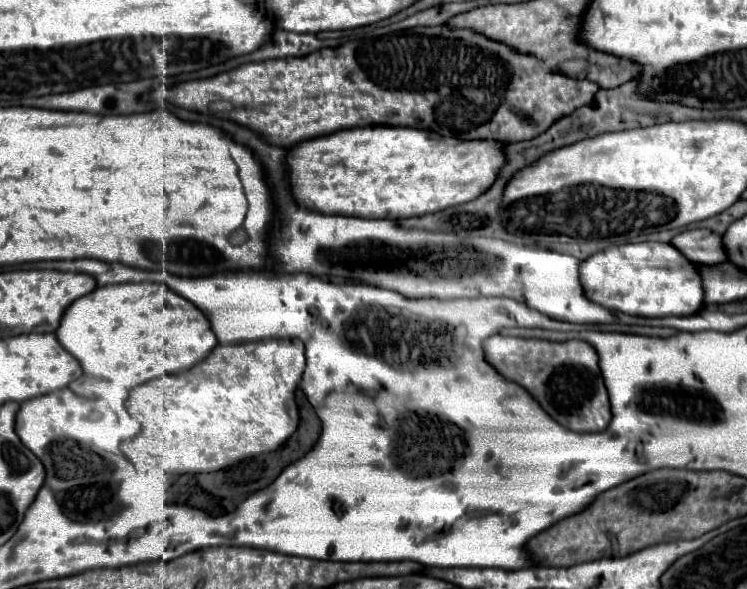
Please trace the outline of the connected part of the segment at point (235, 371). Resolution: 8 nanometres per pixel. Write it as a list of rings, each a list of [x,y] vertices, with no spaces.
[[[297,338],[217,344],[197,366],[181,374],[165,374],[129,392],[125,406],[139,420],[141,432],[121,450],[129,458],[137,452],[153,456],[167,474],[217,472],[245,458],[273,452],[299,426],[295,390],[303,370],[303,342]]]

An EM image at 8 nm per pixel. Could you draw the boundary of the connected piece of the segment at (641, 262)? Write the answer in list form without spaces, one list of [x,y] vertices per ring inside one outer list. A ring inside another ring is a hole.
[[[641,242],[607,248],[581,264],[581,286],[587,298],[607,310],[633,316],[691,316],[703,306],[699,270],[673,244]]]

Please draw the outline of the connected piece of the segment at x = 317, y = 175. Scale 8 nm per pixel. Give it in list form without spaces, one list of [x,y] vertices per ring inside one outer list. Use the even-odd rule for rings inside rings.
[[[351,128],[289,150],[297,202],[323,214],[411,218],[465,204],[487,192],[507,162],[505,142],[443,138],[415,128]]]

